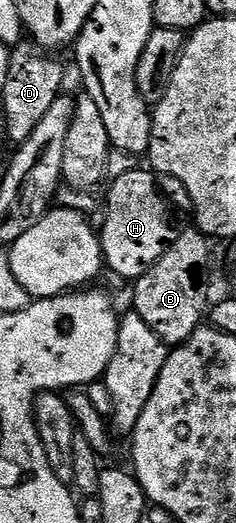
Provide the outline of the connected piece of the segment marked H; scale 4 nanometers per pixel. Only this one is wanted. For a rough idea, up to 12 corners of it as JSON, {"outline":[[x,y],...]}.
{"outline":[[155,172],[108,189],[105,266],[141,277],[178,236]]}

